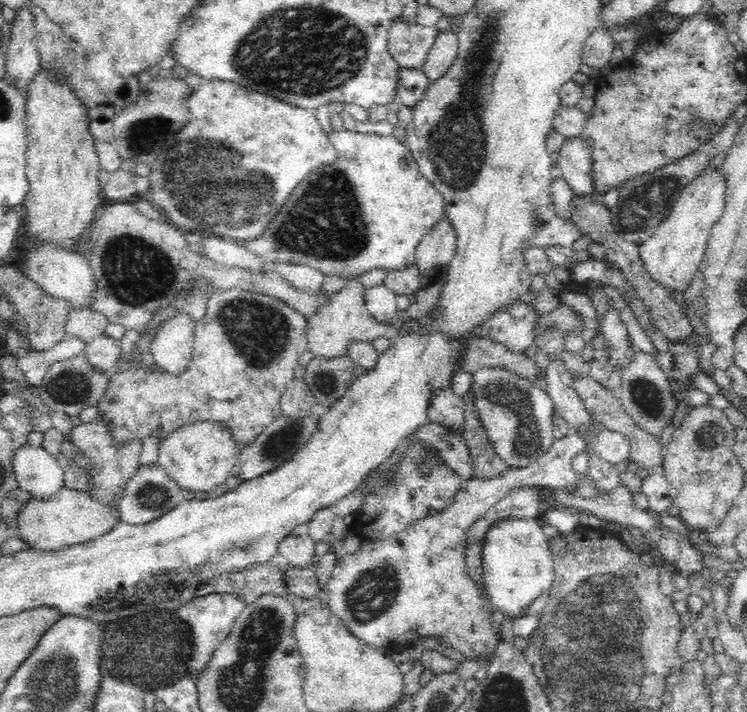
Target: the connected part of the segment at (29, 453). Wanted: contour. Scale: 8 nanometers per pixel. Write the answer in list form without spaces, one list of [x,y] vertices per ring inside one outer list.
[[[43,446],[21,448],[15,456],[14,470],[19,488],[31,492],[34,499],[50,500],[66,487],[62,465]]]

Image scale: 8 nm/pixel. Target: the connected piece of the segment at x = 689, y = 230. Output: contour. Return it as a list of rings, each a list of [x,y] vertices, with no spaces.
[[[709,169],[680,194],[672,212],[654,229],[653,235],[638,244],[638,257],[647,276],[669,295],[682,294],[694,280],[704,259],[712,226],[725,210],[725,184],[719,170]]]

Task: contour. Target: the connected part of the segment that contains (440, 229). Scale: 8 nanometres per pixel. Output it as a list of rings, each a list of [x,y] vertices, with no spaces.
[[[444,219],[422,237],[415,252],[415,266],[423,284],[438,282],[447,273],[456,250],[454,227]]]

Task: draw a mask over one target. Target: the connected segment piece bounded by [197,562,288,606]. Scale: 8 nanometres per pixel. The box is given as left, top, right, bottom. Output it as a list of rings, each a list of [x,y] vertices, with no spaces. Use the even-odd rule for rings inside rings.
[[[256,563],[242,572],[215,576],[197,589],[200,597],[226,593],[238,597],[246,606],[262,594],[284,594],[288,592],[282,581],[282,573],[268,563]]]

